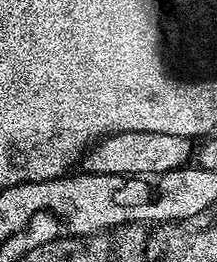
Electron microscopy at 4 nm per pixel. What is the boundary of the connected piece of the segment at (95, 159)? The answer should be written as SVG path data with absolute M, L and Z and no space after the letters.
M120 132L97 139L81 159L80 166L87 174L108 176L157 176L181 170L191 161L196 146L184 136L168 136L168 132Z

